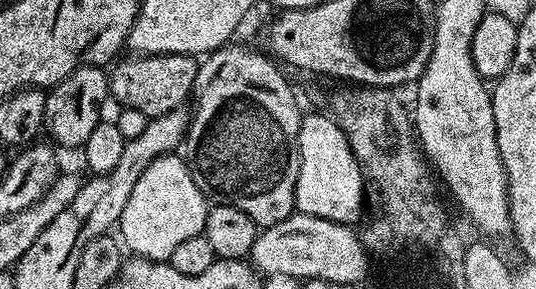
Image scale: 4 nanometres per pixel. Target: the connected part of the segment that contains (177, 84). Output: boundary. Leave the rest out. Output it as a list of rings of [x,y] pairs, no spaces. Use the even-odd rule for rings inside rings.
[[[153,53],[129,58],[110,73],[110,97],[113,102],[117,101],[117,106],[142,111],[142,115],[151,119],[181,108],[184,100],[193,96],[198,64],[195,56],[187,53]]]

